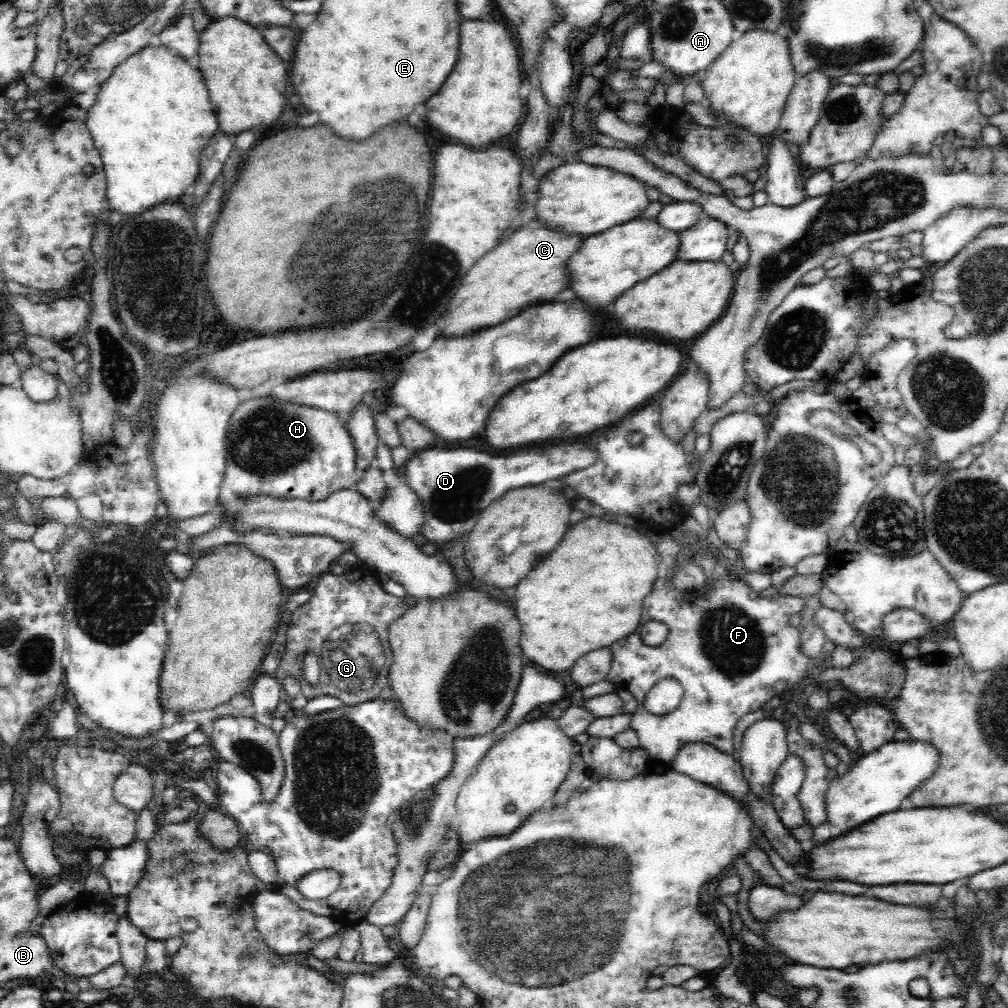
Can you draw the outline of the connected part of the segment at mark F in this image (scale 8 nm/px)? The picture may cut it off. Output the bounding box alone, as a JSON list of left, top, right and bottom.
[606,575,813,766]

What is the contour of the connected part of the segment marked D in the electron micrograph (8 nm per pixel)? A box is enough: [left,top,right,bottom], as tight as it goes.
[406,444,600,542]

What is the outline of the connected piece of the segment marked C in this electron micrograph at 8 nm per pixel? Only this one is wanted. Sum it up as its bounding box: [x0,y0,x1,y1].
[436,219,585,337]

